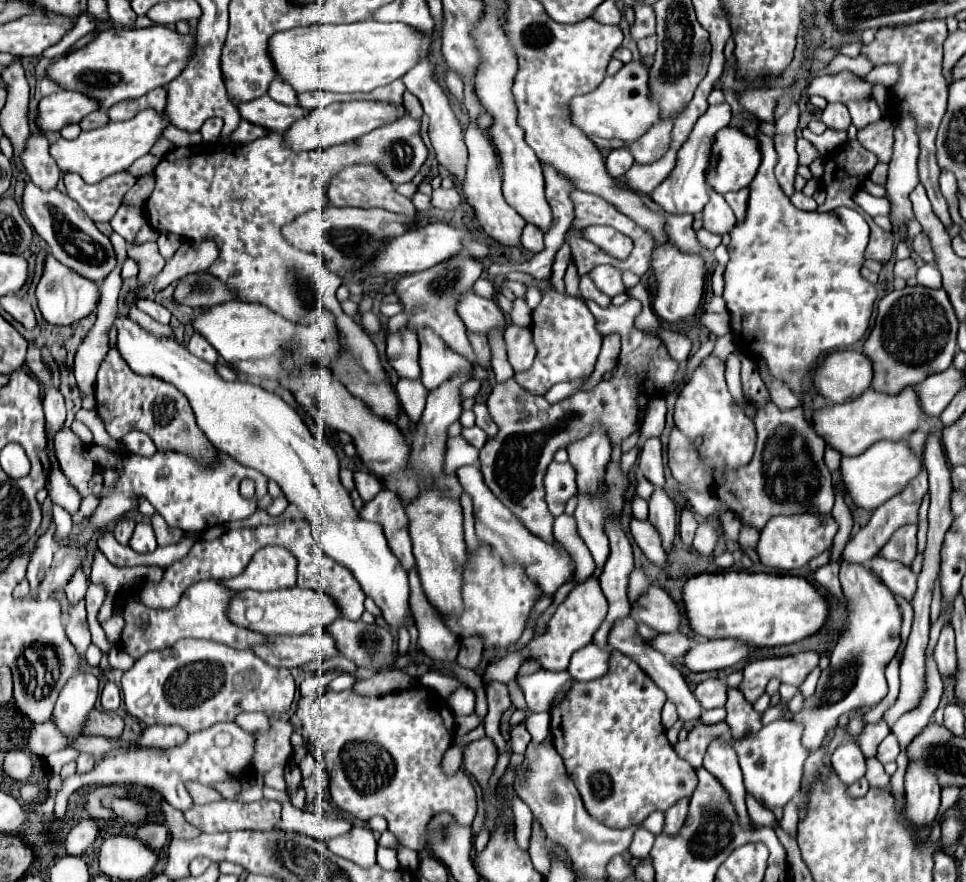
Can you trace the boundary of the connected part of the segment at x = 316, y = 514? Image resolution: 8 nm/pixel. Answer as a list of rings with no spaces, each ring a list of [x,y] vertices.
[[[117,317],[115,325],[119,329],[117,349],[129,367],[141,375],[157,375],[173,383],[187,395],[199,429],[221,453],[227,453],[237,463],[253,467],[277,481],[287,499],[295,503],[313,525],[313,535],[325,553],[355,575],[365,595],[383,611],[387,625],[393,631],[401,627],[407,629],[411,645],[419,649],[417,627],[409,623],[411,589],[407,571],[389,551],[381,525],[363,521],[355,511],[349,491],[339,481],[339,459],[330,443],[326,439],[315,439],[295,409],[275,393],[253,383],[221,379],[211,363],[197,359],[175,341],[165,341],[143,331],[127,317]]]

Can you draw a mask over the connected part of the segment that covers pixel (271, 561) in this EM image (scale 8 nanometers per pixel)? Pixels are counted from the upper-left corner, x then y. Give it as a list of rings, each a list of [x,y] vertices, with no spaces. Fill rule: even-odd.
[[[265,547],[257,551],[257,555],[253,555],[249,567],[239,577],[219,583],[235,591],[273,591],[281,587],[295,587],[295,581],[297,569],[293,555],[289,555],[289,551],[281,547]]]

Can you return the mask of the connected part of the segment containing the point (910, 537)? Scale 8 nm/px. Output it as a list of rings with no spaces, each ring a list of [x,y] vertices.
[[[905,525],[897,533],[893,533],[893,537],[879,551],[879,555],[891,561],[901,561],[905,565],[911,565],[911,561],[917,555],[917,525]]]

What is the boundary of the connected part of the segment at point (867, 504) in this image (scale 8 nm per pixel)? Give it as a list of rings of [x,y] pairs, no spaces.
[[[907,439],[881,441],[871,445],[869,451],[865,451],[863,455],[843,457],[841,461],[843,485],[853,499],[853,505],[861,509],[877,509],[887,499],[899,495],[921,471],[923,471],[923,461],[919,455],[913,453]]]

